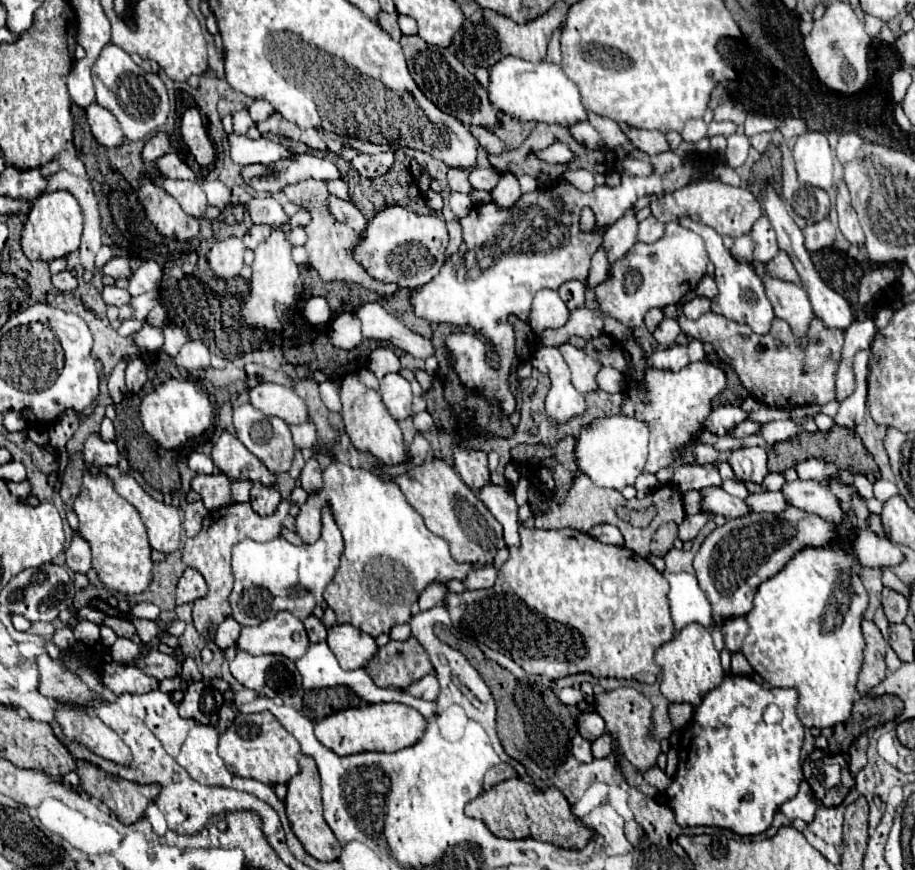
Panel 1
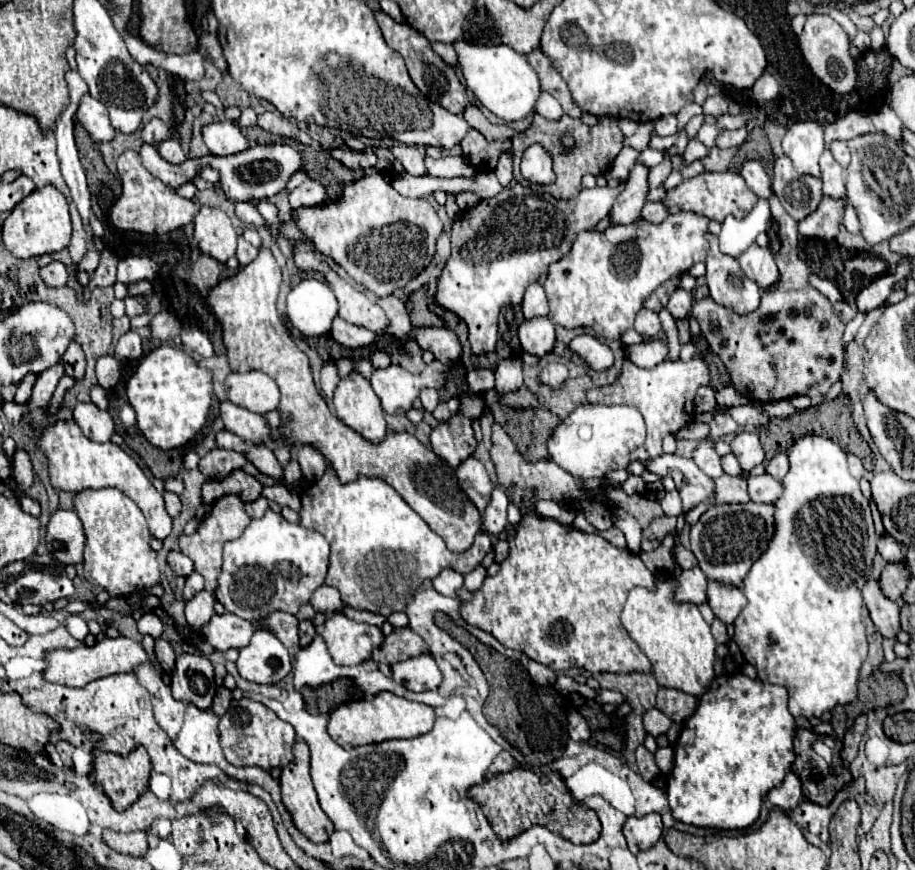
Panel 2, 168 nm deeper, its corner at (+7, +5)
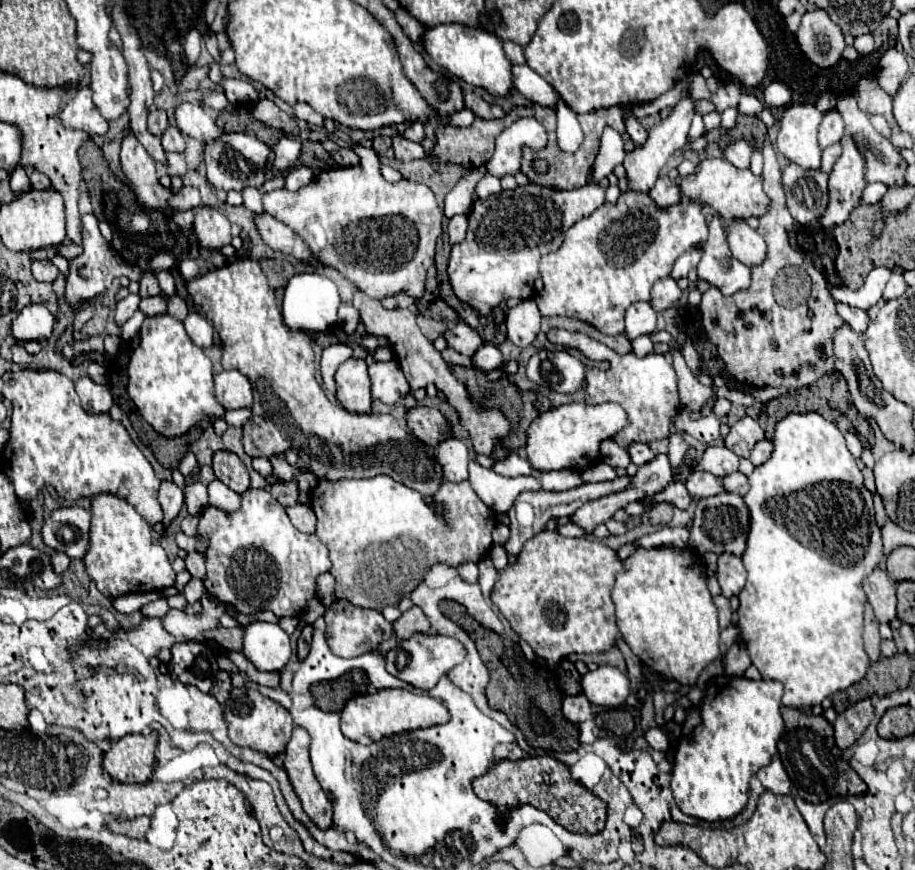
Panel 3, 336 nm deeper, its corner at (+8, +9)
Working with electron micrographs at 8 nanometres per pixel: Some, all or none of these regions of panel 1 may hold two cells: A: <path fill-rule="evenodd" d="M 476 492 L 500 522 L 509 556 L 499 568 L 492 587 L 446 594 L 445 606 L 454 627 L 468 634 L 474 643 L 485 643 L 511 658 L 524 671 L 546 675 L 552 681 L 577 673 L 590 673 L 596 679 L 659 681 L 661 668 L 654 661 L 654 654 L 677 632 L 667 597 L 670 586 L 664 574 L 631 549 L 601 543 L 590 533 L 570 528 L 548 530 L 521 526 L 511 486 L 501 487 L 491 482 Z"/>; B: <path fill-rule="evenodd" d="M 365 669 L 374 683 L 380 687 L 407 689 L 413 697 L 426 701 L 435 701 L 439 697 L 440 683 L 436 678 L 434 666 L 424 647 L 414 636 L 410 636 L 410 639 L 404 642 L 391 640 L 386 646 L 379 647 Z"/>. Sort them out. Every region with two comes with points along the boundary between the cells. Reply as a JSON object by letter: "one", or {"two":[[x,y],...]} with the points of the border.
{"A":{"two":[[521,526],[518,529],[518,544],[509,548]]},"B":{"two":[[433,672],[428,672],[417,678],[407,688]]}}

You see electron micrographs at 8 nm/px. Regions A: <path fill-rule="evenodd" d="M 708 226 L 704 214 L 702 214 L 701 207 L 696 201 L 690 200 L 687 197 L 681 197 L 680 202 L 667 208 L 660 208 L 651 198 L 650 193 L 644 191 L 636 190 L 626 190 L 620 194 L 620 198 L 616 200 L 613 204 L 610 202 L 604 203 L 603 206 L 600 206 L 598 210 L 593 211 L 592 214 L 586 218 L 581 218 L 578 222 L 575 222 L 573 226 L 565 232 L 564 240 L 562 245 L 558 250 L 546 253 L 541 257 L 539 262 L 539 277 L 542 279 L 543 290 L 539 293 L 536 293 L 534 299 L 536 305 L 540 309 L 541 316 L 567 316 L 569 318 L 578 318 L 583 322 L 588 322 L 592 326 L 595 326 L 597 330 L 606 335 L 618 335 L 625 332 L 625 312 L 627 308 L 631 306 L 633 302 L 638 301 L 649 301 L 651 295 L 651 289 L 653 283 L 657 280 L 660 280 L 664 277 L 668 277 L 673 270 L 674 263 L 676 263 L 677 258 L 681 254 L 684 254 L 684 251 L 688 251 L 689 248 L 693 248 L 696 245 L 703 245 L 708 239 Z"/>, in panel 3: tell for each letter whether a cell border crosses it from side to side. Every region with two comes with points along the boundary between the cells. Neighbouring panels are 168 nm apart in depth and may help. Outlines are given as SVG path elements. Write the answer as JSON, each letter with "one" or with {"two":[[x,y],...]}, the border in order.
{"A":"one"}

